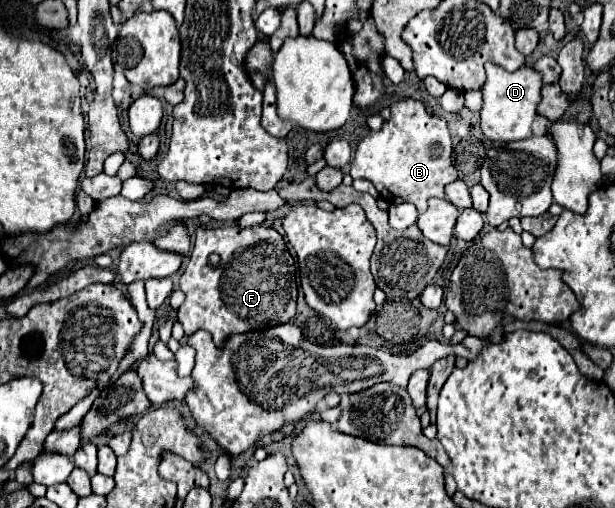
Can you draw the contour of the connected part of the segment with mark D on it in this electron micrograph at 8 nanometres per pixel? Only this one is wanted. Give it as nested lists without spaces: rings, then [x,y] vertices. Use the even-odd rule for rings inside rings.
[[[487,62],[487,80],[483,84],[483,106],[481,106],[481,130],[493,142],[511,142],[531,138],[531,124],[537,116],[537,104],[541,100],[541,76],[535,68],[527,66],[515,72]]]

